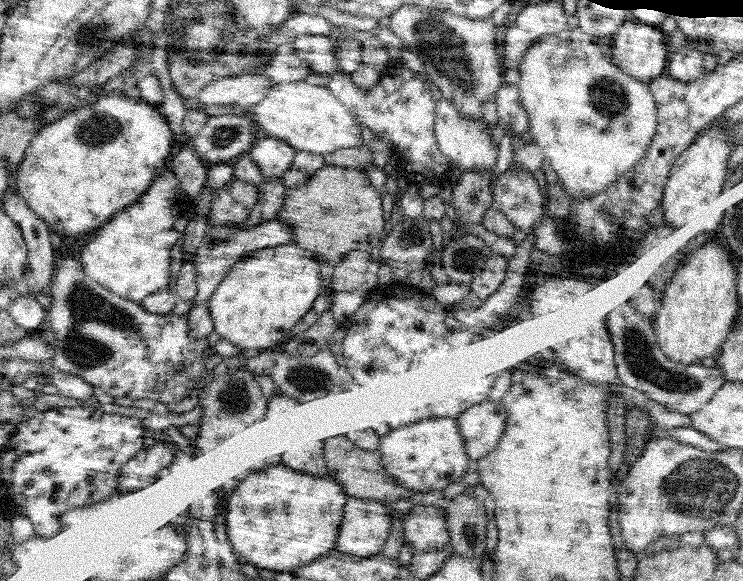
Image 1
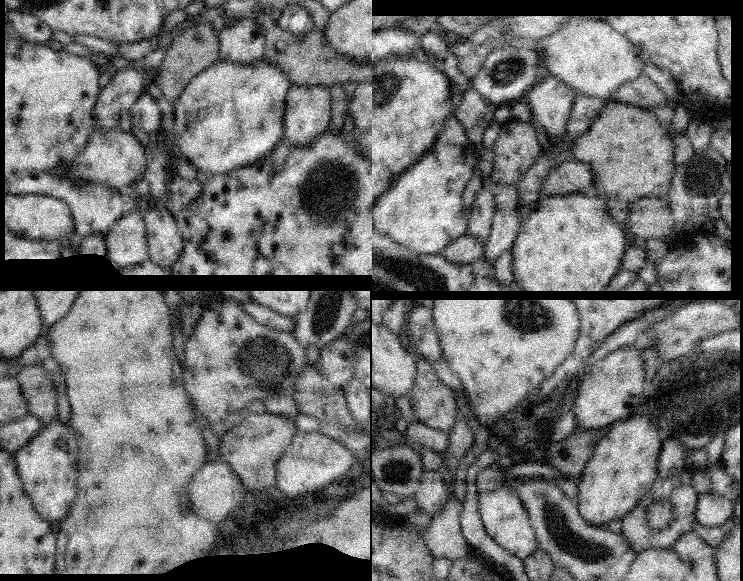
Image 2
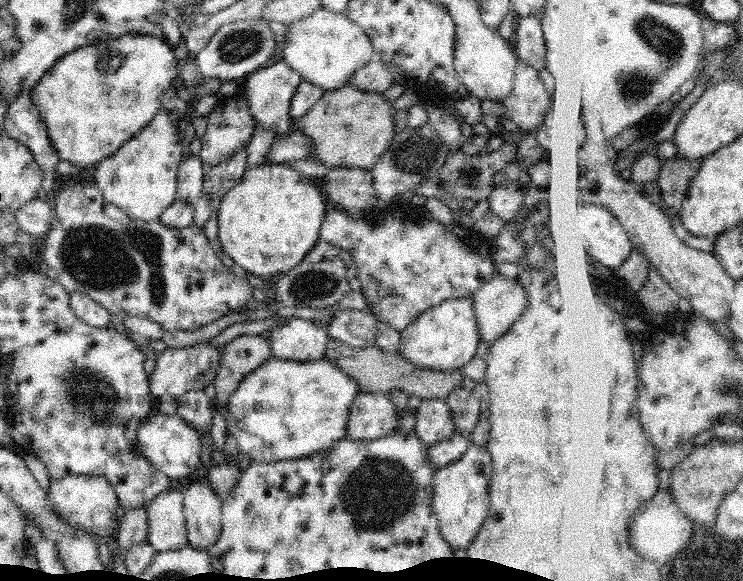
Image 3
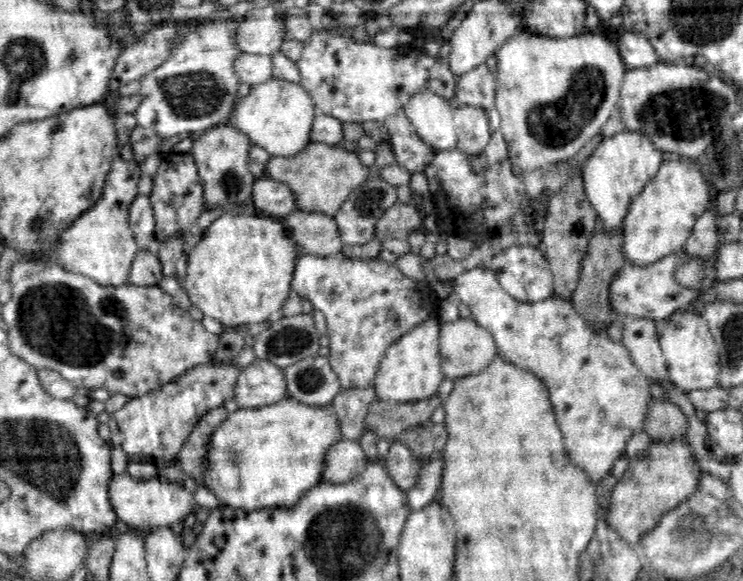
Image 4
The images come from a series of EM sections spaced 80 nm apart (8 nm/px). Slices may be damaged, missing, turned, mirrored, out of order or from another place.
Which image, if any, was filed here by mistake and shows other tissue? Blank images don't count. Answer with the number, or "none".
none

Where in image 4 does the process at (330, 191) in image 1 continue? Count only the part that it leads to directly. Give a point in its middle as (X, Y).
(322, 176)

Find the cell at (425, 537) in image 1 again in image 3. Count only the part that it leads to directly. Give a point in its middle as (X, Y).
(434, 424)

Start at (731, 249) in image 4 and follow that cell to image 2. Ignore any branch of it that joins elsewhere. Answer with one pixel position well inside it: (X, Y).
(713, 510)

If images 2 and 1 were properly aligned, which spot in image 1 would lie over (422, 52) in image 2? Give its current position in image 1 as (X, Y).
(143, 98)

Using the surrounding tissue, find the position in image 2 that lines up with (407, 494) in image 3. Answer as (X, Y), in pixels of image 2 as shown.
(356, 179)

